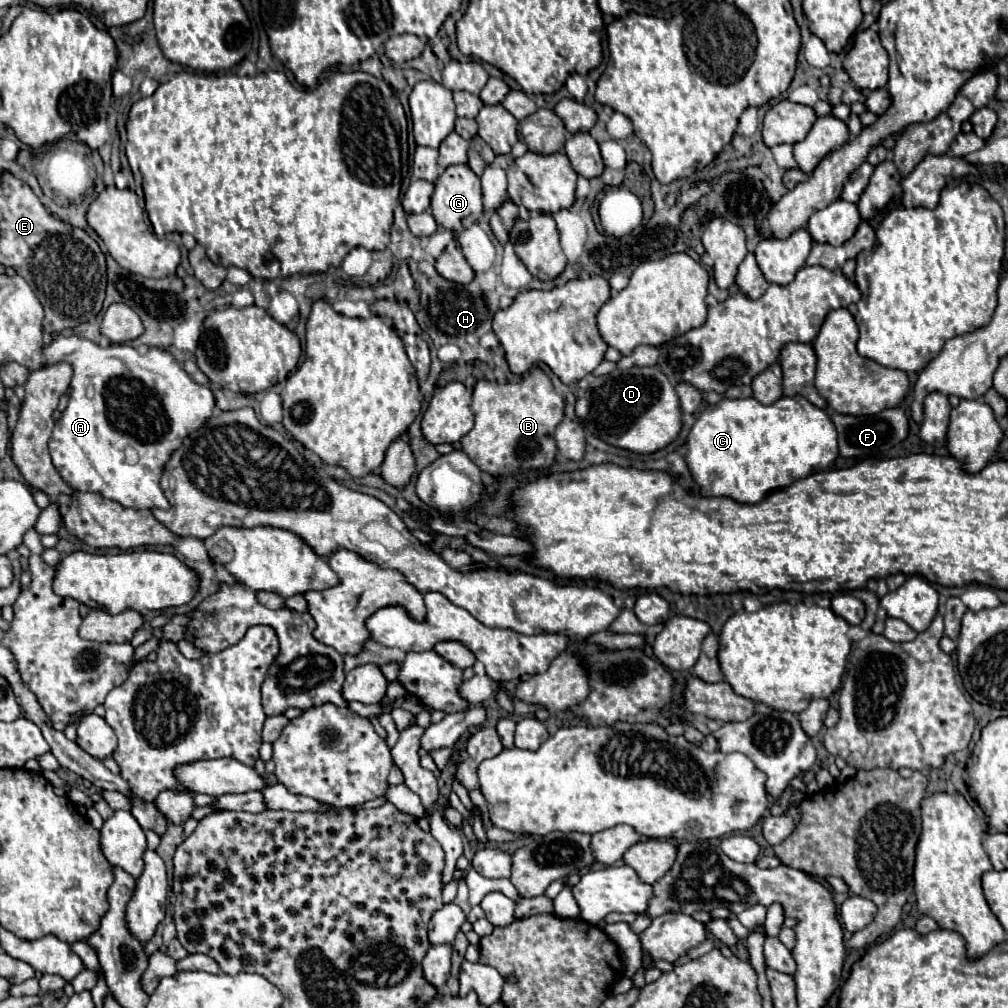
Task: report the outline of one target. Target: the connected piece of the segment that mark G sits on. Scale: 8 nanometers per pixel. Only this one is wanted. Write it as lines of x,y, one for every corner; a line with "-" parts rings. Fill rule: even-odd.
448,166
444,174
436,180
432,194
432,214
440,226
446,230
462,230
464,226
472,224
482,216
482,192
480,192
480,178
472,174
470,166

